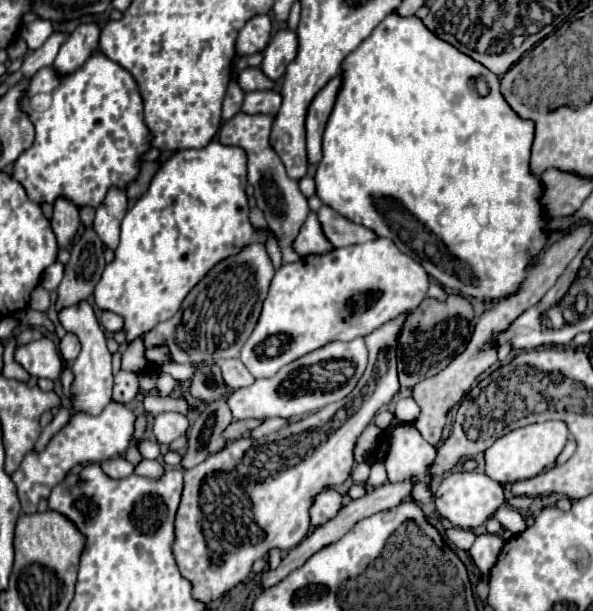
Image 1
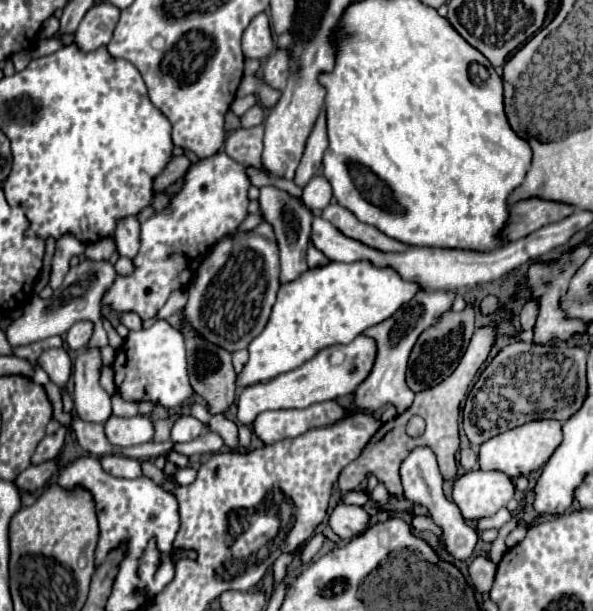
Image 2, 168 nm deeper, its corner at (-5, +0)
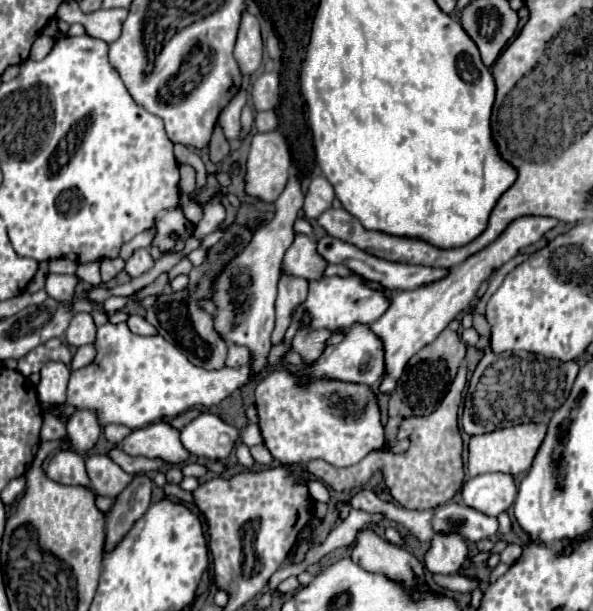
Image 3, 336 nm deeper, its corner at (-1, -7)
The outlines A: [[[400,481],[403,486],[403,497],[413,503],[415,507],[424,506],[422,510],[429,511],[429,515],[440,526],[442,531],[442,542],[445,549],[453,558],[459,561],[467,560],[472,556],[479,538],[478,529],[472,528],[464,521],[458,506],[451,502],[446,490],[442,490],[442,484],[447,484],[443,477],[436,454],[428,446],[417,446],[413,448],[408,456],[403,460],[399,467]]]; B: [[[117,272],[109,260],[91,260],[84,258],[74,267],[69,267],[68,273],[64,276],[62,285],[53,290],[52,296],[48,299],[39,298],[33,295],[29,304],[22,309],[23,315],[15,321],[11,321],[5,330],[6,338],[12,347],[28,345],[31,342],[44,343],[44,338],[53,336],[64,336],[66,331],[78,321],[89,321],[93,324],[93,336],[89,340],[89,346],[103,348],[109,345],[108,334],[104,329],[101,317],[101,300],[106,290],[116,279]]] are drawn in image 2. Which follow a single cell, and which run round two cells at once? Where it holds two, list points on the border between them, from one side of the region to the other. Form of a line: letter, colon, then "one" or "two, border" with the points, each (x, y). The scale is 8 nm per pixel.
A: one
B: one

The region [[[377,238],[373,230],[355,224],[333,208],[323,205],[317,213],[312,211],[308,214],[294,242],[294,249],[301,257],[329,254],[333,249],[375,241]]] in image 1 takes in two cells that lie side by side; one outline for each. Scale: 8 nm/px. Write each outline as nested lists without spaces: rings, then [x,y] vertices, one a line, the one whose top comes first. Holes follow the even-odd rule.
[[[321,206],[316,214],[327,240],[331,242],[334,249],[375,241],[378,238],[373,230],[351,222],[329,206]]]
[[[312,211],[308,214],[298,237],[294,242],[295,252],[301,257],[317,254],[329,254],[334,246],[327,240],[317,214]]]

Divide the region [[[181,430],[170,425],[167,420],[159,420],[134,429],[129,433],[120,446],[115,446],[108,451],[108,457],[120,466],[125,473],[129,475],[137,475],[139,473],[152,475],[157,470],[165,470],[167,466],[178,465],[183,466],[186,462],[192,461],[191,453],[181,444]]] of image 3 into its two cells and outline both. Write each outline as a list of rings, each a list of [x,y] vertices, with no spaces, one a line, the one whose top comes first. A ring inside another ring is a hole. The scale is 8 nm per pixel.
[[[159,420],[134,429],[129,433],[120,447],[124,453],[131,456],[160,459],[167,466],[183,466],[192,461],[191,453],[181,444],[181,430],[170,425],[167,420]]]
[[[120,446],[112,447],[108,451],[108,457],[129,475],[137,475],[139,473],[152,475],[157,470],[164,471],[167,468],[167,464],[164,464],[160,459],[131,456],[124,453]]]

